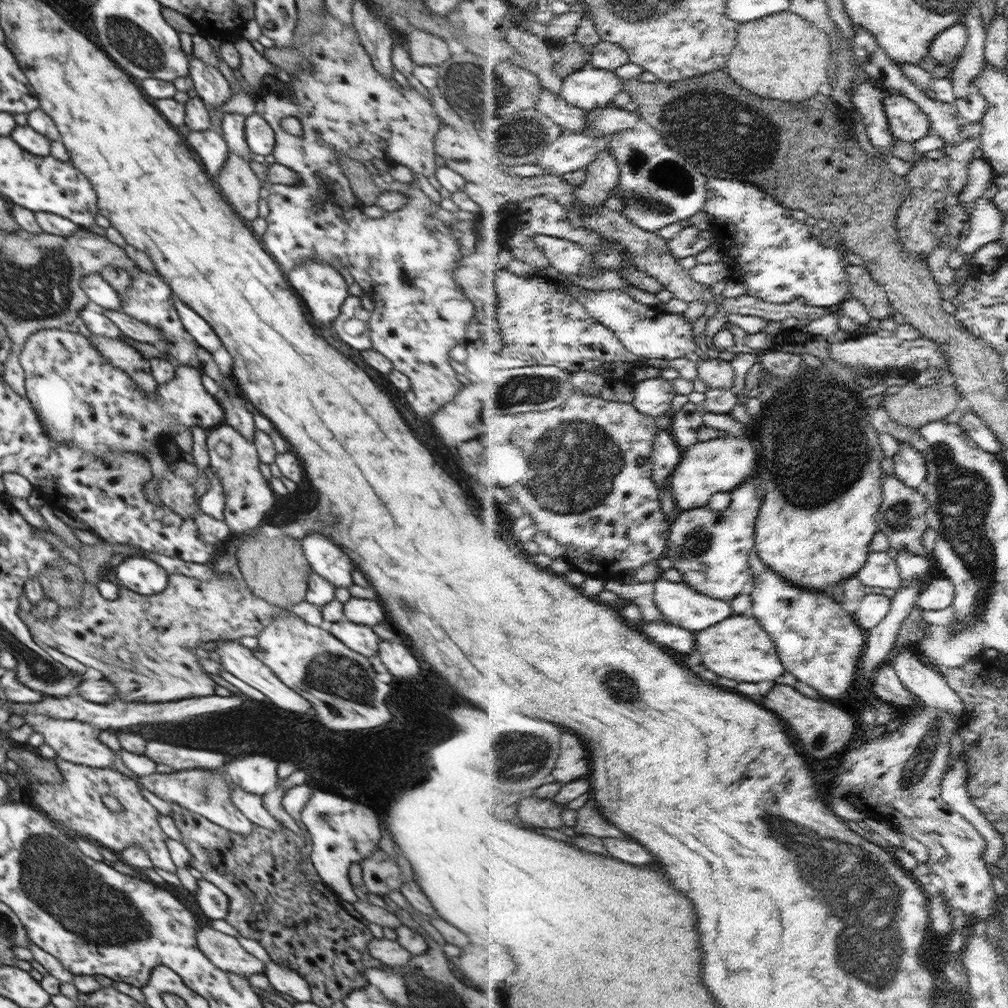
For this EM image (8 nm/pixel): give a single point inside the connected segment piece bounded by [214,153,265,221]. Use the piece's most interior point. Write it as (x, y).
(238, 184)

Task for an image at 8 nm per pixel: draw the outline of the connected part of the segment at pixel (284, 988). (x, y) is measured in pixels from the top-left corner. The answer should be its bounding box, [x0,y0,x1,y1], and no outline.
[263,961,312,1002]

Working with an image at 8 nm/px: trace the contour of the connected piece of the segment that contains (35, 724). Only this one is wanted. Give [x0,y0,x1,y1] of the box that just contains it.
[21,713,116,769]

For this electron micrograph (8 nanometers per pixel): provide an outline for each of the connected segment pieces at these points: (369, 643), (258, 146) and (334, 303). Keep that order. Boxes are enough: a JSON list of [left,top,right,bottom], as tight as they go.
[[324,620,381,657],[245,112,274,157],[286,259,349,324]]

